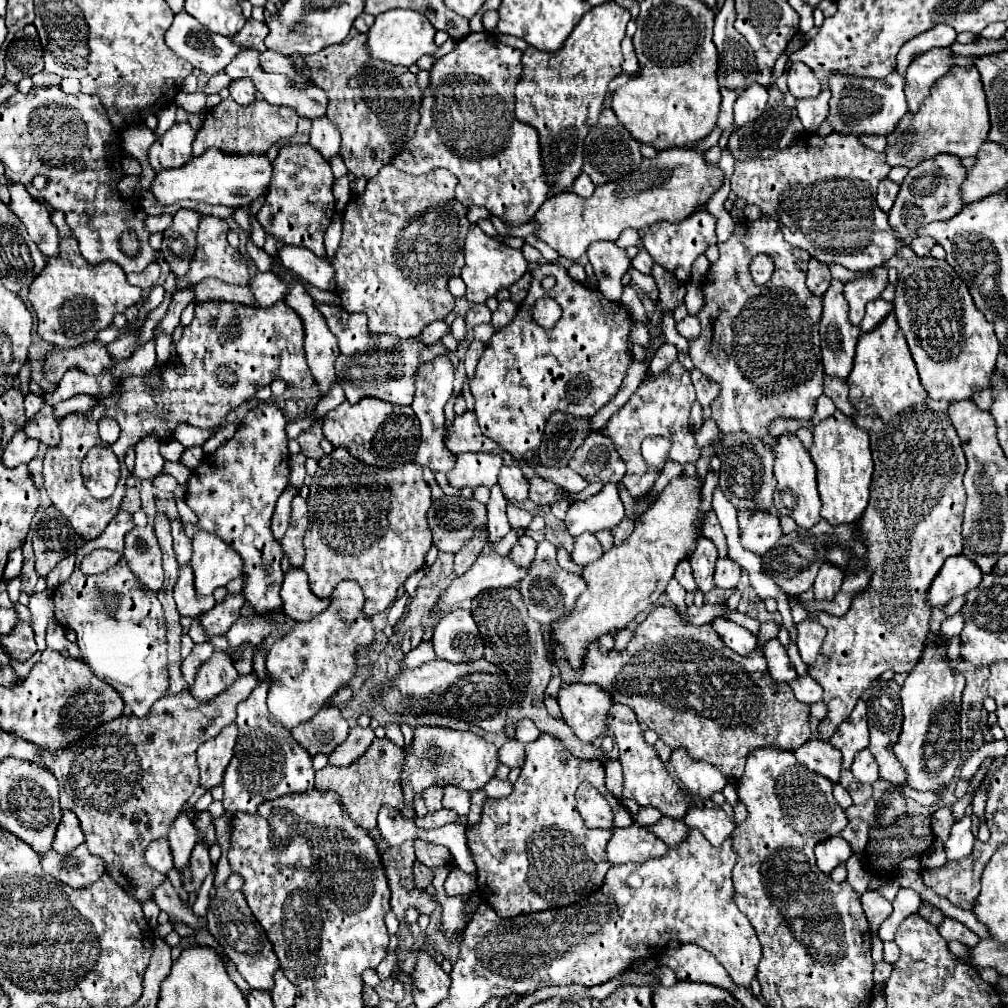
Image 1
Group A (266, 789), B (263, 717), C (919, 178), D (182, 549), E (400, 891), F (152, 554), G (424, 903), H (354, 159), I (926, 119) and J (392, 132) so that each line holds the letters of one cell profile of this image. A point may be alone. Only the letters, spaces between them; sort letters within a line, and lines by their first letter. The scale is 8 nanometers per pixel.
A B
C
D
E G
F
H J
I

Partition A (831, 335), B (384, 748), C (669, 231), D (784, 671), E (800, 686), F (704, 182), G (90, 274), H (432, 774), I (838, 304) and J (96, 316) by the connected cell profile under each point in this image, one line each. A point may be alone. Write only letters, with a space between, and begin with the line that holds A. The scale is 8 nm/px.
A I
B
C
D
E
F
G J
H

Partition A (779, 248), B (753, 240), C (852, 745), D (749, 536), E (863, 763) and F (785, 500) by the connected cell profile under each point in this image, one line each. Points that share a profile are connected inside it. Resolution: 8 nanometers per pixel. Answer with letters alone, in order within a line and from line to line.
A B
C
D
E
F

